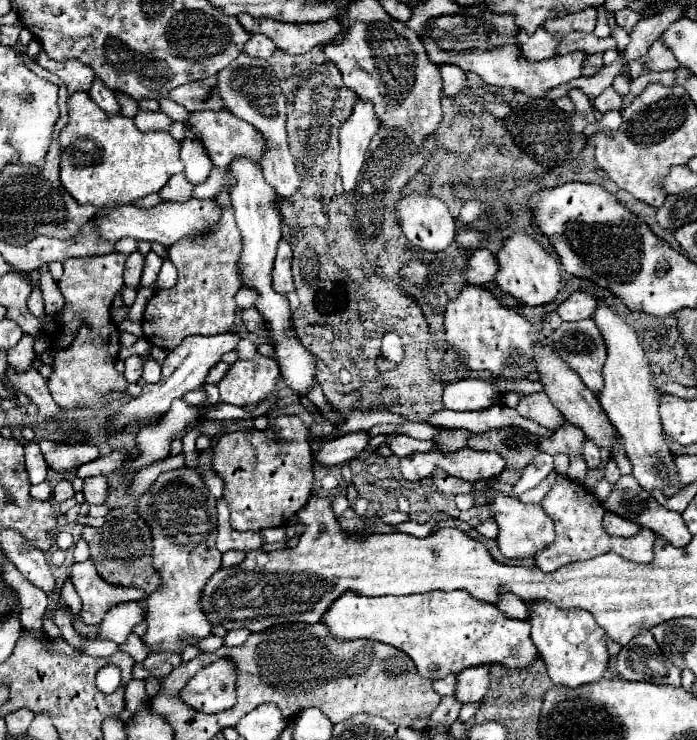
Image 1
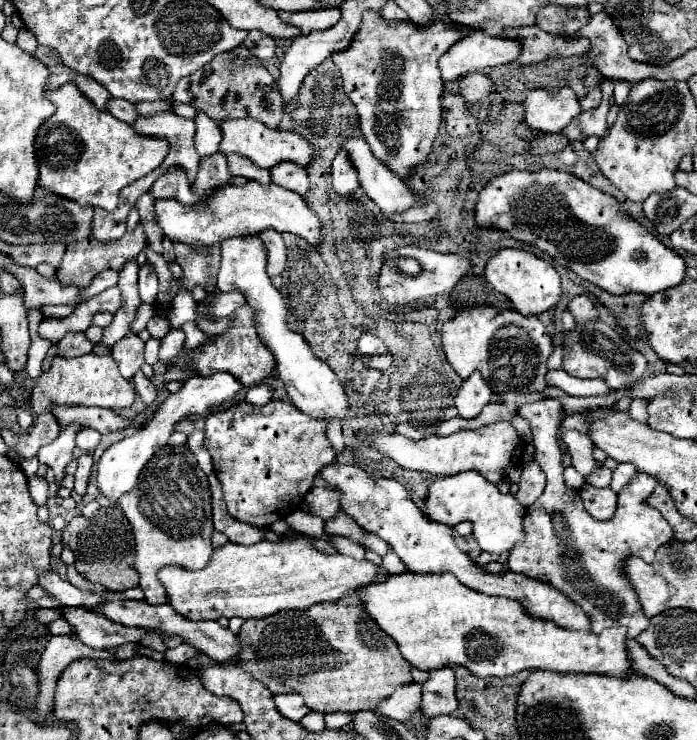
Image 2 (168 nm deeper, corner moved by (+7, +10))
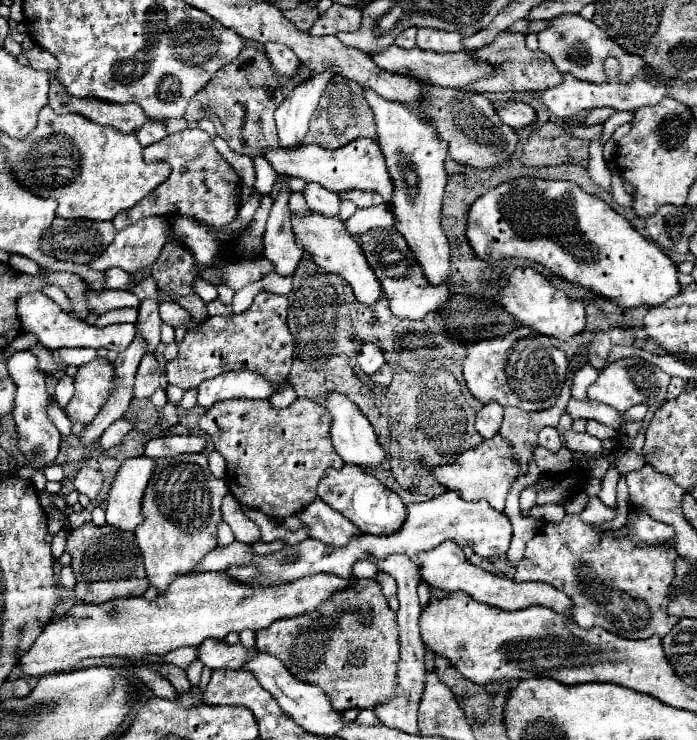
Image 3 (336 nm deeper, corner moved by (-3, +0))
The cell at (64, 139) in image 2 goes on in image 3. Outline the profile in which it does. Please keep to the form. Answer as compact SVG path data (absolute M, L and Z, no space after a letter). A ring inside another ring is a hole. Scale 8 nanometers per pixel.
M50 106L40 112L38 126L26 140L10 140L2 136L2 144L8 146L12 172L18 176L22 186L30 188L34 194L44 198L54 198L58 202L56 216L60 218L88 218L88 220L112 220L118 212L132 208L146 194L150 194L158 184L162 184L170 168L164 162L146 162L142 156L142 146L134 134L122 134L114 128L94 124L80 114L56 114Z

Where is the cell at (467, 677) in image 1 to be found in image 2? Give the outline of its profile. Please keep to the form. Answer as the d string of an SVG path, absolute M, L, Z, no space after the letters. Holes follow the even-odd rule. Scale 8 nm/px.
M448 666L438 668L438 670L430 670L430 678L422 684L420 712L426 718L452 714L458 708L454 684L456 684L454 670L450 670Z

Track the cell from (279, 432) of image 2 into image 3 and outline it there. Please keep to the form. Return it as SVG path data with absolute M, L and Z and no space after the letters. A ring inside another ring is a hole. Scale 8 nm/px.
M224 400L214 404L214 408L210 408L200 420L200 428L212 436L216 450L228 464L226 484L234 498L238 498L242 506L254 508L276 522L302 512L316 498L316 486L322 478L322 472L326 472L328 468L340 470L344 466L342 458L330 444L328 426L330 416L326 416L322 404L314 400L294 400L294 404L282 410L270 408L270 404L264 400Z

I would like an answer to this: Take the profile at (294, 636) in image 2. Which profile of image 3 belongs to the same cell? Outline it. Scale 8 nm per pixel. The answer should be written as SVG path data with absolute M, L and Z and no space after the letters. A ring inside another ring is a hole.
M356 580L354 588L338 592L330 604L324 604L320 610L302 614L290 620L276 620L270 628L256 632L256 648L278 656L278 660L302 682L320 686L336 712L350 708L376 708L378 704L390 700L396 694L398 686L398 662L400 662L400 644L398 644L398 624L396 612L390 610L388 600L382 594L382 588L374 580ZM304 618L322 620L322 624L302 624Z

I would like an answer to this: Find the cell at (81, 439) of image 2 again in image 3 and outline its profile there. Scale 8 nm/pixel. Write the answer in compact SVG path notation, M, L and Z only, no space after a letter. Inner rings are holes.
M126 418L116 420L110 428L106 428L106 432L102 434L102 438L98 440L98 446L100 446L102 450L108 450L108 448L120 444L120 440L132 430L132 426L134 426L132 420L126 420Z

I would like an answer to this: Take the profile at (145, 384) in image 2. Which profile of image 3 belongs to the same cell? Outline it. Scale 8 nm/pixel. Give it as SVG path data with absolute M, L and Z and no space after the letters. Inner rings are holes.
M166 402L166 406L162 408L162 412L160 412L158 418L160 418L160 424L166 424L166 426L178 424L178 410L176 410L176 406L170 404L170 402Z

